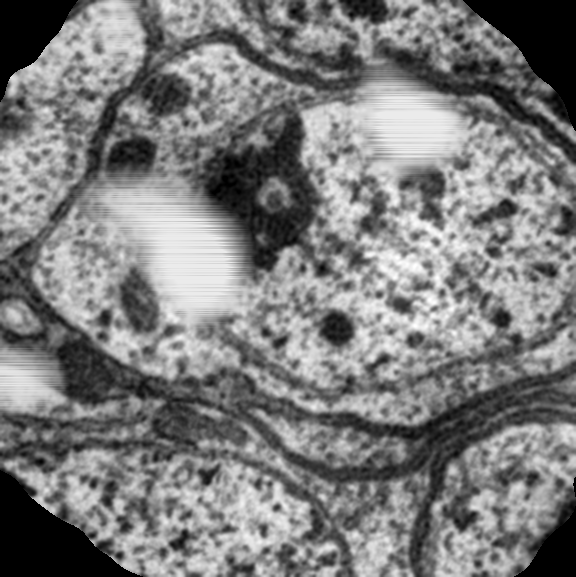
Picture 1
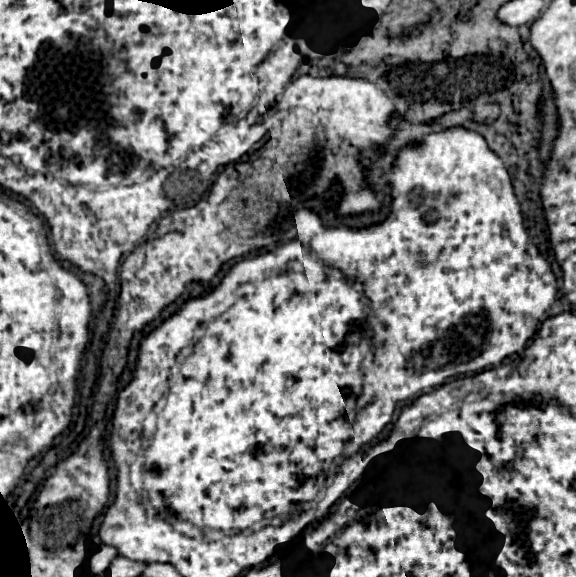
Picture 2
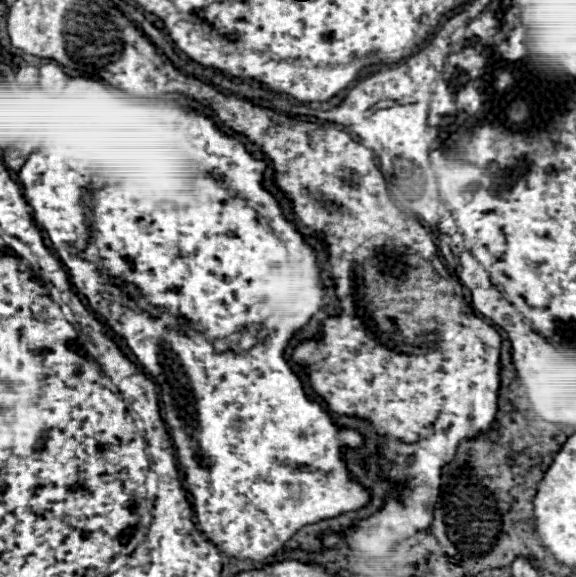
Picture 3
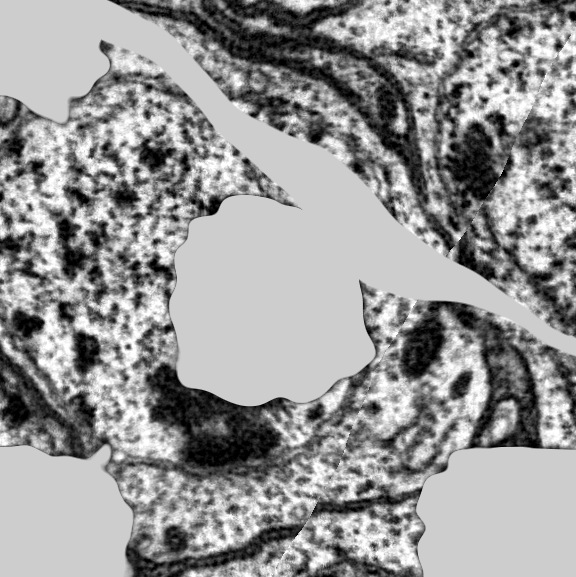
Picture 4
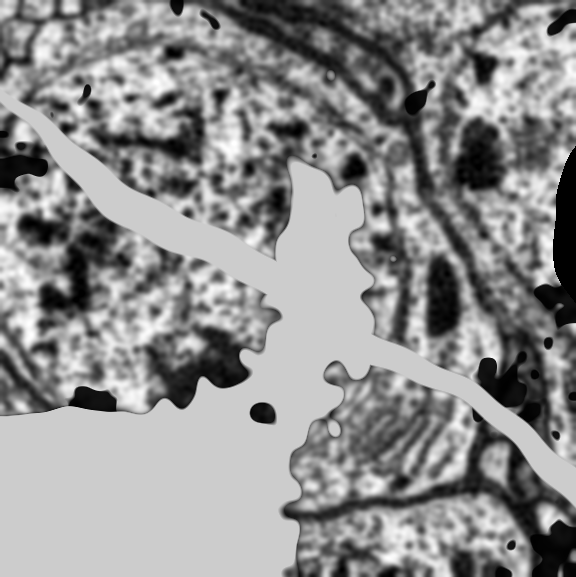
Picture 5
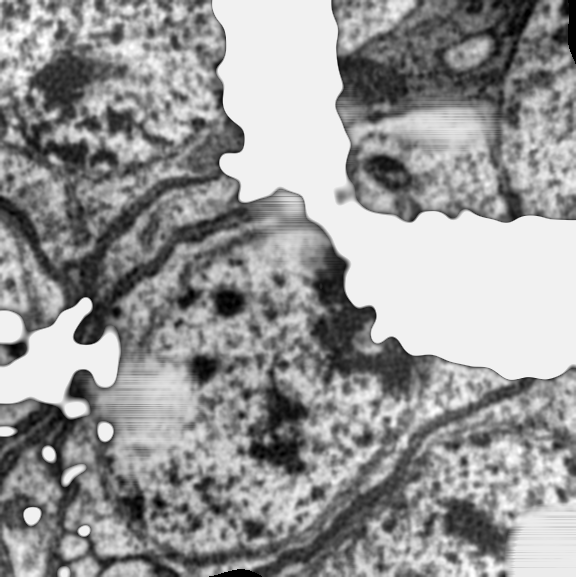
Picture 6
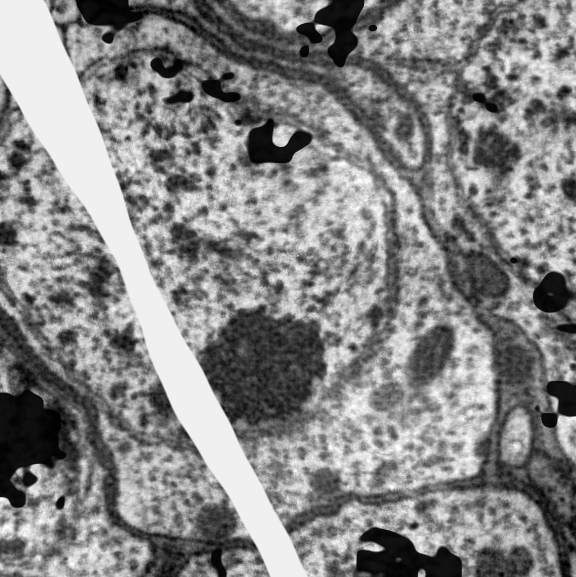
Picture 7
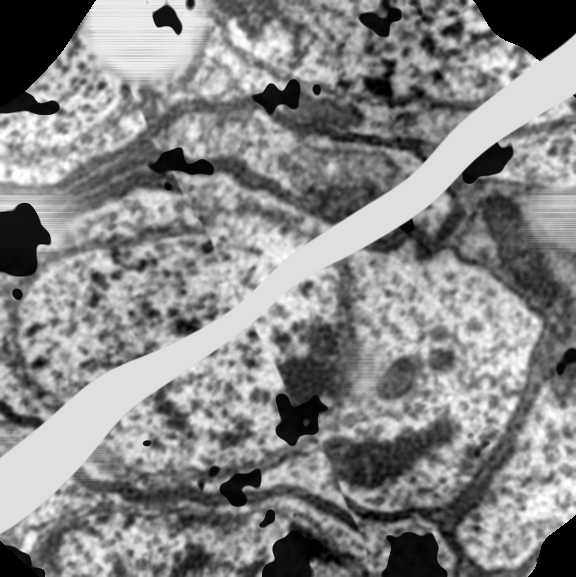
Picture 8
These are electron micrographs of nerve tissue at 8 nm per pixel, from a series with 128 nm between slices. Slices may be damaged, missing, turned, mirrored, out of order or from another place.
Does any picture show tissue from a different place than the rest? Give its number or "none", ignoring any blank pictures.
none

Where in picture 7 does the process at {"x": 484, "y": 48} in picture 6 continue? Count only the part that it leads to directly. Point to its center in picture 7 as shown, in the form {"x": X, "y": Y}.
{"x": 516, "y": 433}

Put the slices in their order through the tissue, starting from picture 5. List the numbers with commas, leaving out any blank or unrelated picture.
5, 4, 7, 1, 6, 8, 2, 3

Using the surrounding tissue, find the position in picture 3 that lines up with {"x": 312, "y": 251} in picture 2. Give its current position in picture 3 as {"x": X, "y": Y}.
{"x": 311, "y": 319}

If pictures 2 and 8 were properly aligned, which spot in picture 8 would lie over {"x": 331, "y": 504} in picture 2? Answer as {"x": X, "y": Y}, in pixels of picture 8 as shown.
{"x": 174, "y": 477}

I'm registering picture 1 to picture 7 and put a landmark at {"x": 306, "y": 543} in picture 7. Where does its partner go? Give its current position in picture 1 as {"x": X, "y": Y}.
{"x": 96, "y": 111}

